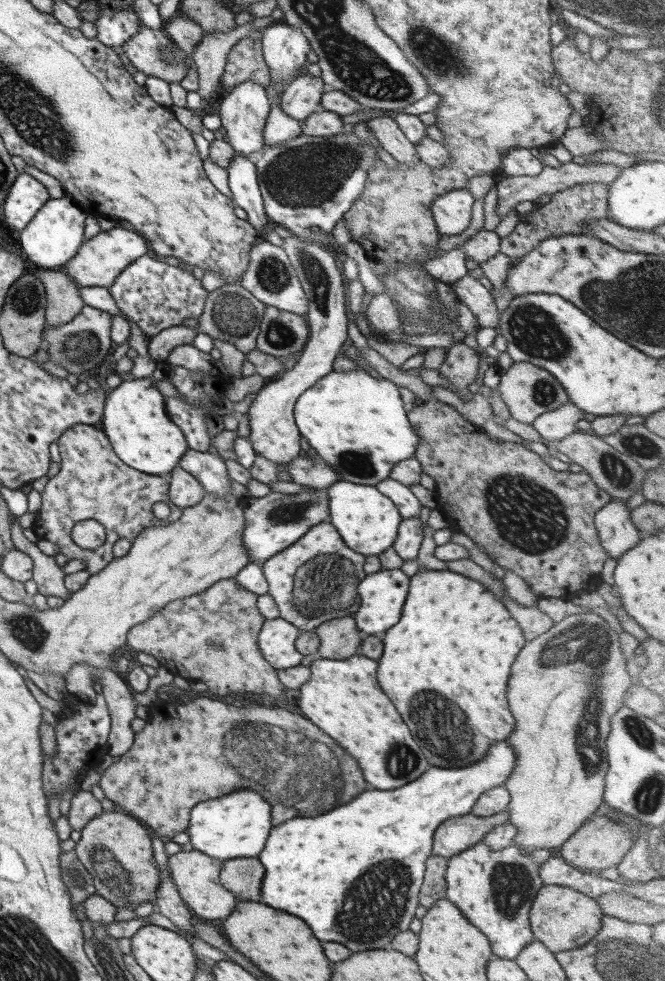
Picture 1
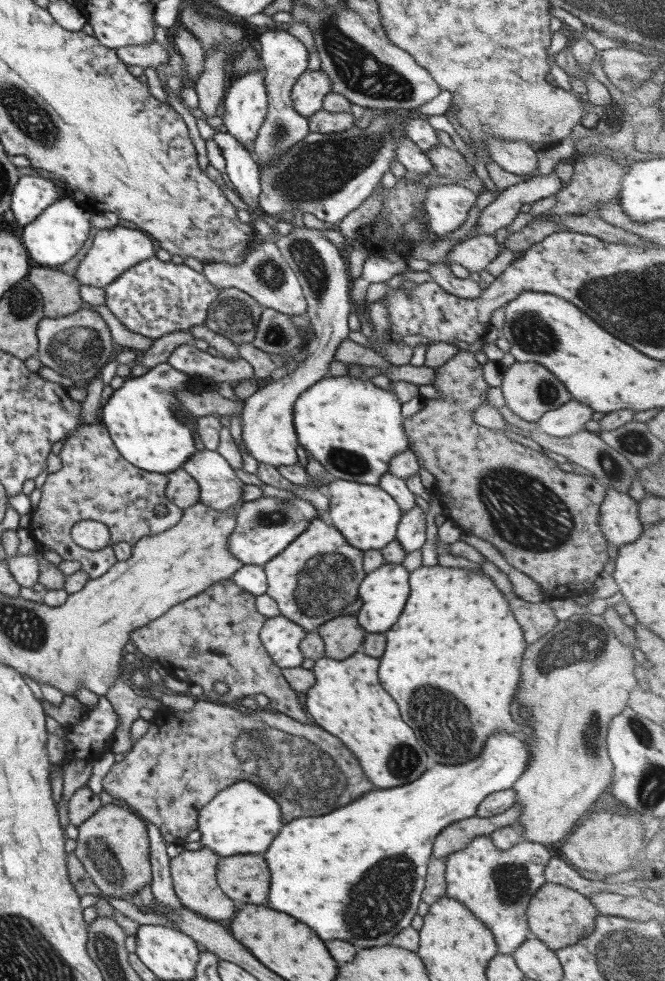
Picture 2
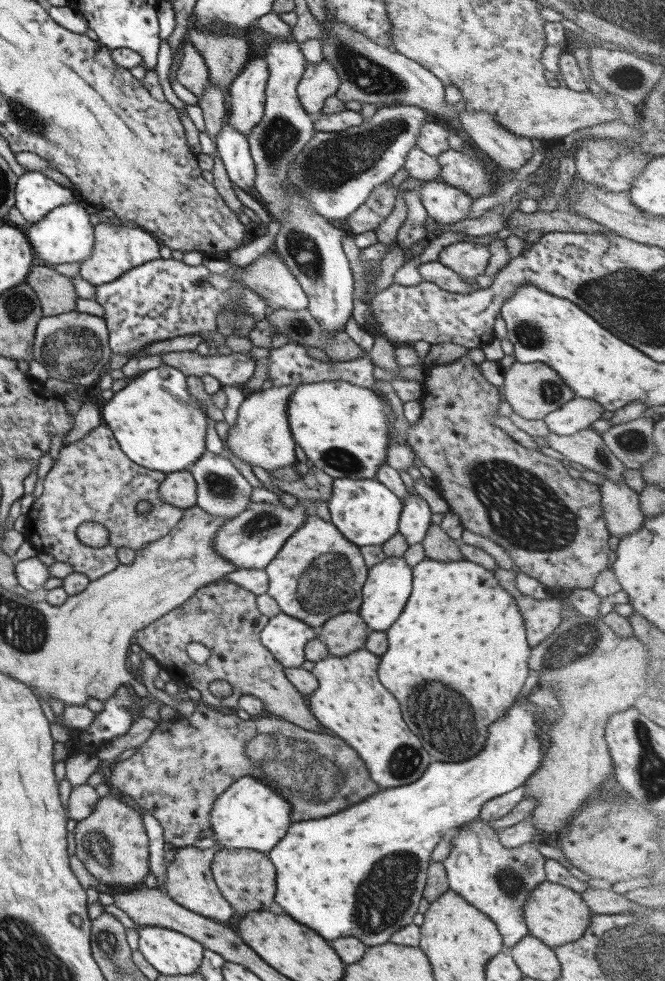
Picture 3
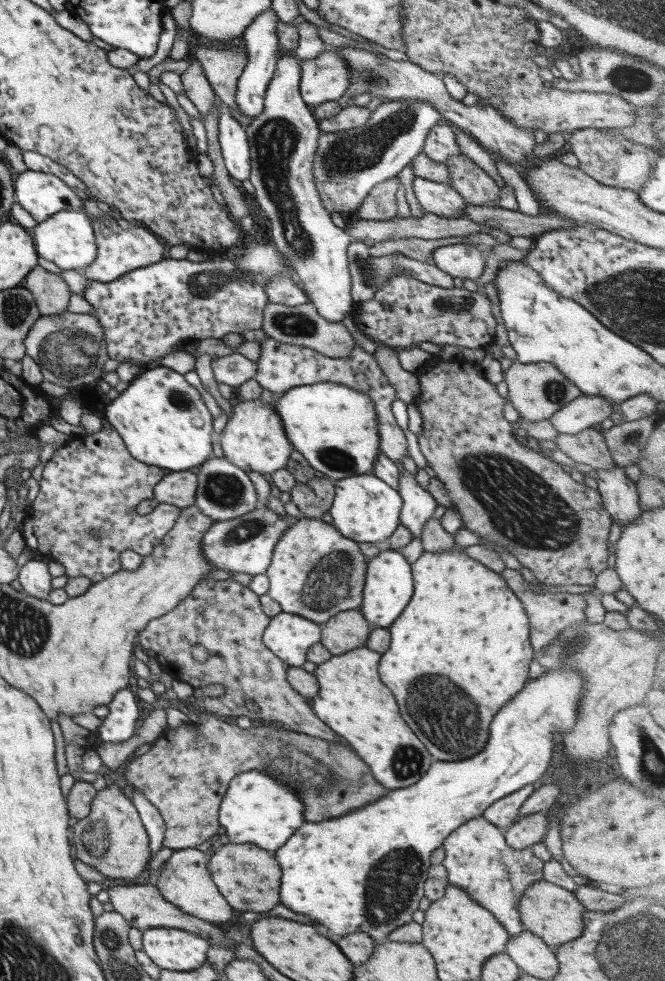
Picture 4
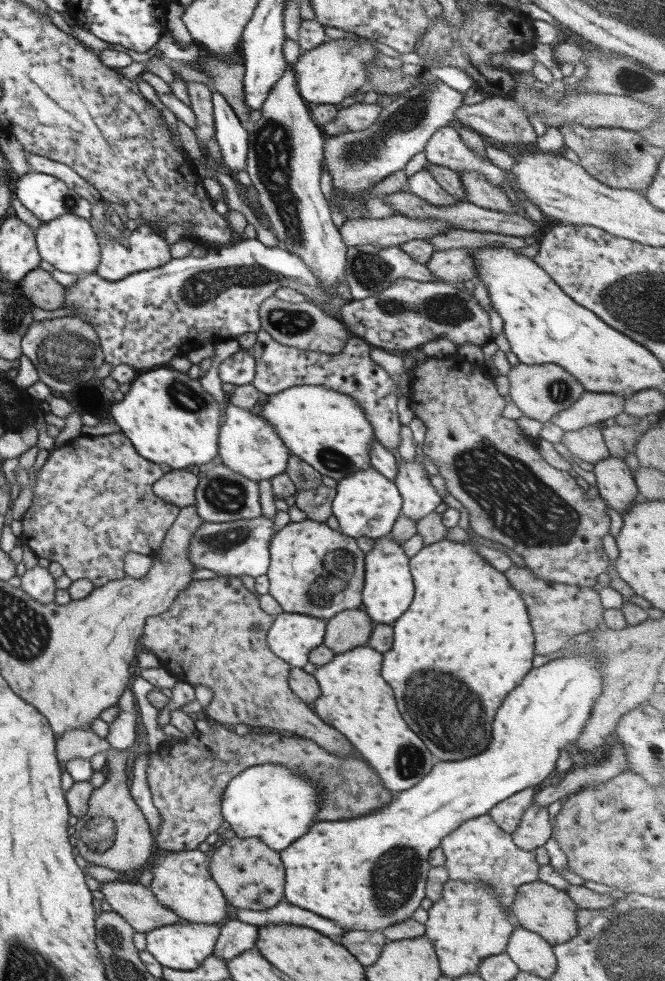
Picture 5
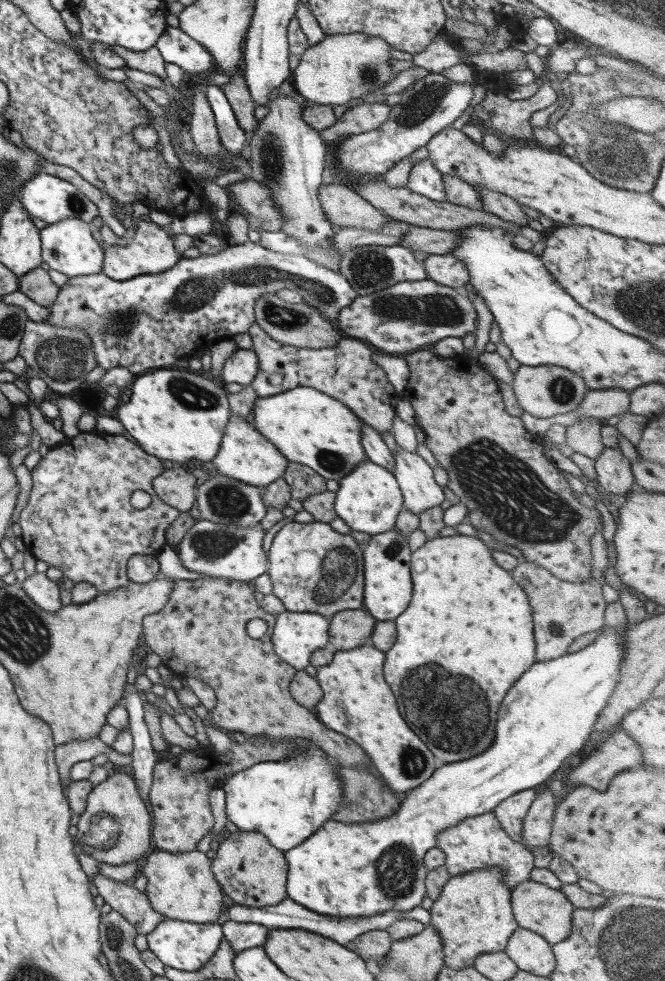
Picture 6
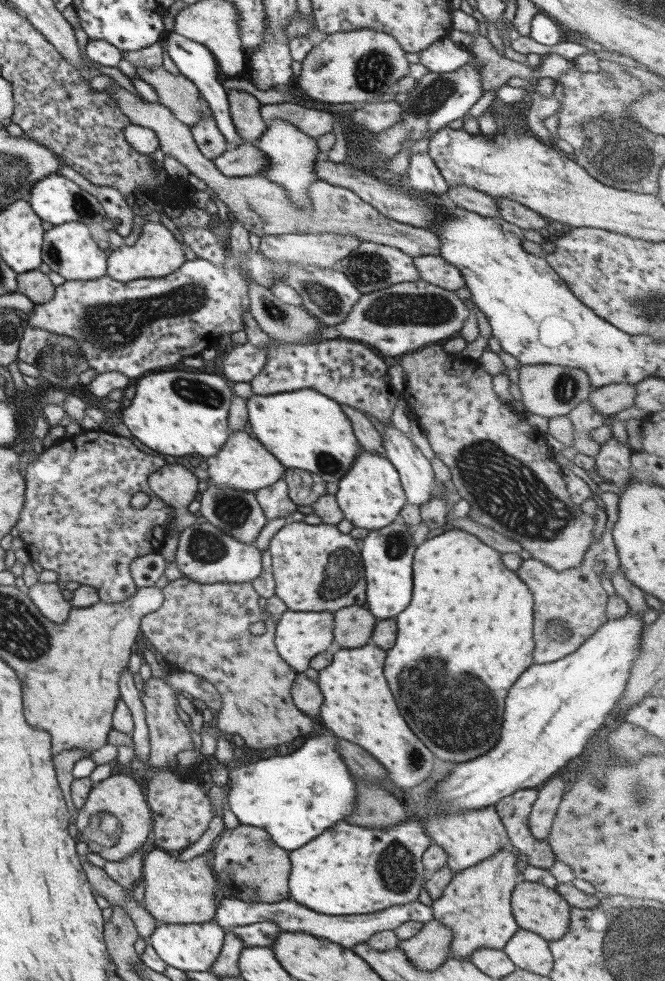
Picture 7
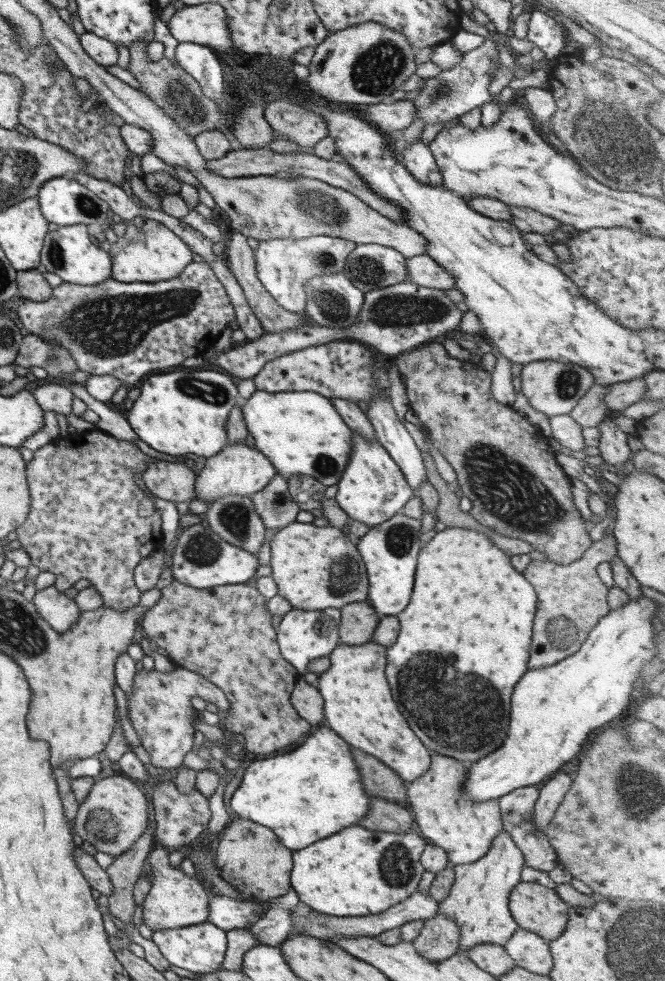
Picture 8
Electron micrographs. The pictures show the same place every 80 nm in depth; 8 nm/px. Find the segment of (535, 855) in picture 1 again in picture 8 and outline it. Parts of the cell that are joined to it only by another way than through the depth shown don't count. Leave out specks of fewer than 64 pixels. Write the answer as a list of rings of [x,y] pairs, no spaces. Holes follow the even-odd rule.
[[[431,751],[429,753],[429,768],[406,785],[407,802],[415,814],[415,828],[423,840],[446,852],[449,864],[457,866],[476,862],[502,830],[498,803],[496,800],[469,802],[462,791],[469,762],[455,761],[454,758]]]

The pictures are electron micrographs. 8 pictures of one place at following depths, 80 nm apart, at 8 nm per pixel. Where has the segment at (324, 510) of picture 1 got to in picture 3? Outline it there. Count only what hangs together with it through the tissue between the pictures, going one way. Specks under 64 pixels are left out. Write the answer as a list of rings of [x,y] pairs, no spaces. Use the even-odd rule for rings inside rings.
[[[250,502],[248,507],[236,517],[227,519],[212,538],[212,548],[227,562],[234,564],[236,569],[254,568],[264,569],[268,562],[273,560],[277,551],[284,544],[285,539],[294,531],[307,517],[306,508],[297,503],[295,507],[287,509],[280,503]]]

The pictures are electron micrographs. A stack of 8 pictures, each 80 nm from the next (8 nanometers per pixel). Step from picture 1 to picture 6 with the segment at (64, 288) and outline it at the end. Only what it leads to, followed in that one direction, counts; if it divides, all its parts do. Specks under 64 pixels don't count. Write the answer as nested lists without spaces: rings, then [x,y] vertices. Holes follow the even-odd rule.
[[[37,267],[18,278],[18,290],[39,306],[49,307],[57,296],[58,286],[50,281],[48,271]]]

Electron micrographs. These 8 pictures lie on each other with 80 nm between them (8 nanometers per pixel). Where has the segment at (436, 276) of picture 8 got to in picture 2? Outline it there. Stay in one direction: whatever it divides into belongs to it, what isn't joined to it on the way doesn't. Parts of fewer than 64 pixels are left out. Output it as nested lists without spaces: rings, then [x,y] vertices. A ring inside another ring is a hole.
[[[479,234],[452,246],[446,253],[446,262],[456,262],[464,266],[468,272],[478,273],[496,257],[498,248],[494,235]]]

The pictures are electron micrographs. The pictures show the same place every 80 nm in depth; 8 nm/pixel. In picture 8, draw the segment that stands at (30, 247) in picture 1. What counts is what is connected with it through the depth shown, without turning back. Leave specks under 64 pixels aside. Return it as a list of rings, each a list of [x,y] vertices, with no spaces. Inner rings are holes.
[[[83,224],[61,226],[48,231],[40,250],[40,263],[45,270],[59,275],[62,282],[83,286],[96,285],[110,278],[111,259],[110,254],[101,250],[98,244],[87,235],[86,225]]]

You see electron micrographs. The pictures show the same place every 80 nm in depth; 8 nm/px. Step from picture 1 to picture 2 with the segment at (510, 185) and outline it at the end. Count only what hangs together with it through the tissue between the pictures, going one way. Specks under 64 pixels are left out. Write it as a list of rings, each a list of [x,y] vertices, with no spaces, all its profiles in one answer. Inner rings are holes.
[[[553,171],[531,177],[506,187],[478,214],[476,234],[491,234],[510,225],[522,204],[555,195],[565,184],[561,184]]]

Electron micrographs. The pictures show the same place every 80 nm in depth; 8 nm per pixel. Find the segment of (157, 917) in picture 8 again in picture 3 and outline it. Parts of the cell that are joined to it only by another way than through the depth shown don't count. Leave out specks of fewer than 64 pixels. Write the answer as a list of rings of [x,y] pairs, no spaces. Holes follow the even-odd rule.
[[[217,846],[200,850],[196,847],[181,847],[175,850],[171,862],[166,864],[167,874],[164,875],[162,890],[166,895],[179,906],[198,914],[199,916],[221,923],[231,918],[233,909],[222,897],[215,881],[212,879],[210,864],[215,856]]]

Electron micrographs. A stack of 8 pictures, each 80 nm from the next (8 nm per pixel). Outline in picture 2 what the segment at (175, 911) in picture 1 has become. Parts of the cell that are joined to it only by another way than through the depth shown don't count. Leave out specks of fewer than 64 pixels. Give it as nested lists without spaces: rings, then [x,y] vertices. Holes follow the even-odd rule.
[[[145,822],[145,826],[148,837],[148,853],[152,876],[150,890],[155,901],[174,911],[174,909],[179,909],[183,906],[179,904],[178,898],[173,892],[168,866],[170,858],[165,853],[165,841],[161,839],[159,830],[153,824]]]

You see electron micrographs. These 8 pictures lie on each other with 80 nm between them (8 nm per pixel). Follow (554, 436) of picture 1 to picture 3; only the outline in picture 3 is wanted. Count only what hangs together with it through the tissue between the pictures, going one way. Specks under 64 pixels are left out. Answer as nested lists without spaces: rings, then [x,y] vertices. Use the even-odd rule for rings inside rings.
[[[573,397],[542,419],[553,436],[563,438],[587,430],[592,422],[601,419],[604,408],[594,400]]]

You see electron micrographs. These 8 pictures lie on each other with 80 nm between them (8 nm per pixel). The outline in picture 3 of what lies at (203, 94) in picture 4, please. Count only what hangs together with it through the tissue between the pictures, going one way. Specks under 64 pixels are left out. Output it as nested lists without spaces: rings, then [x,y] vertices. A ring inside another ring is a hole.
[[[186,37],[179,48],[181,57],[179,67],[175,72],[175,79],[181,86],[192,92],[198,102],[208,83],[205,63],[202,61],[201,55],[194,49],[194,46],[186,40]]]

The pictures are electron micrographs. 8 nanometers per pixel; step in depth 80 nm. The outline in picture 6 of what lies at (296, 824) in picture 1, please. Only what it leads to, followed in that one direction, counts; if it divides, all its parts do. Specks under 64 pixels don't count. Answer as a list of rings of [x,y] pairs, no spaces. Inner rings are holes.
[[[625,622],[625,625],[618,627],[605,627],[603,631],[595,637],[593,642],[583,646],[580,650],[571,653],[564,653],[563,655],[549,661],[534,661],[534,663],[527,669],[520,677],[507,689],[505,696],[501,699],[499,705],[499,712],[496,714],[497,720],[494,726],[494,739],[490,743],[489,748],[473,756],[471,758],[461,759],[457,762],[447,762],[441,767],[435,769],[431,776],[424,780],[419,786],[407,791],[405,794],[399,796],[399,807],[393,815],[385,817],[385,819],[377,819],[377,822],[369,822],[369,824],[343,824],[343,822],[335,822],[329,820],[325,822],[321,828],[317,828],[315,834],[311,834],[305,842],[301,842],[301,846],[295,846],[289,850],[283,851],[283,858],[287,864],[286,876],[286,896],[291,898],[293,902],[301,904],[303,908],[323,914],[323,916],[337,916],[337,918],[347,918],[347,916],[375,916],[388,910],[406,911],[415,908],[421,902],[421,898],[426,896],[424,889],[424,878],[427,874],[427,869],[423,865],[423,858],[425,852],[430,848],[436,846],[437,834],[445,832],[447,828],[455,826],[457,822],[463,821],[465,818],[483,816],[487,813],[492,813],[492,809],[497,806],[500,801],[505,800],[514,793],[520,790],[532,789],[533,786],[539,786],[541,782],[545,782],[551,776],[565,758],[577,756],[583,744],[586,744],[591,739],[589,736],[592,732],[593,725],[603,710],[603,707],[608,701],[609,695],[614,691],[616,682],[619,678],[619,667],[622,661],[622,650],[624,650],[624,630],[631,627],[631,624]]]

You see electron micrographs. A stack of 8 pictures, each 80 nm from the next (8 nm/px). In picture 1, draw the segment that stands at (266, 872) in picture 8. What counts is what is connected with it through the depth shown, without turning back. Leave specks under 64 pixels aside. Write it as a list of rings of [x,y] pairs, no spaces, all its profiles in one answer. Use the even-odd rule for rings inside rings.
[[[233,858],[223,861],[219,882],[234,896],[243,901],[259,900],[259,888],[263,878],[263,866],[257,858]]]

